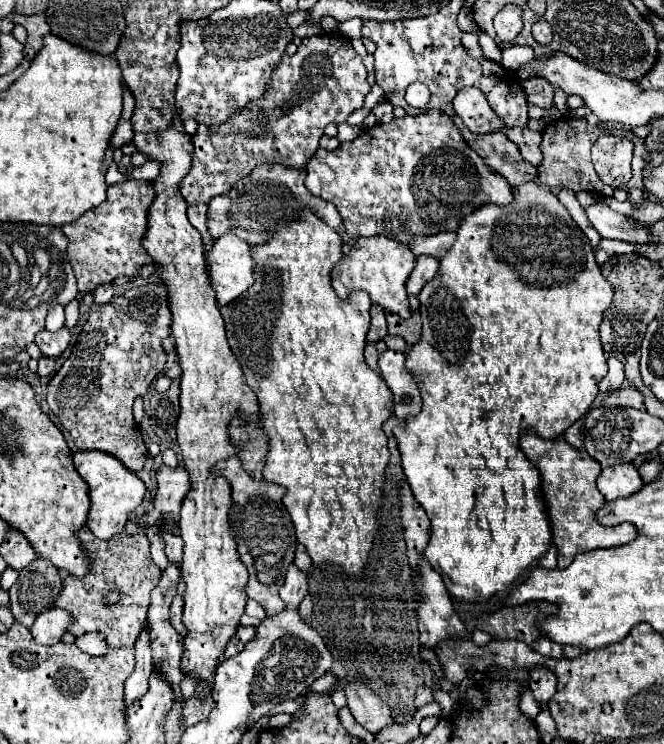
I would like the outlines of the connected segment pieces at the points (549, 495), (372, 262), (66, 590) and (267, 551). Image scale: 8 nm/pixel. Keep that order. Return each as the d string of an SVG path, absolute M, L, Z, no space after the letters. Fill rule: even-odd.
M523 432L519 438L521 450L527 454L527 458L539 468L541 480L543 480L543 494L547 512L551 518L553 528L553 544L557 546L557 567L564 569L571 564L577 552L589 552L597 548L609 548L609 546L621 546L629 544L637 538L637 526L633 524L619 524L619 528L603 528L603 524L597 522L597 510L603 508L605 498L597 490L597 476L601 474L601 466L591 458L585 450L577 450L559 440L543 440L535 432Z
M385 236L357 238L351 252L335 264L331 272L331 284L339 294L339 298L349 298L351 292L365 290L369 292L373 304L401 318L409 318L409 300L407 300L409 296L405 284L413 268L415 268L415 256L411 254L409 246Z
M129 520L125 530L115 534L111 540L99 540L91 534L89 528L81 528L77 538L81 540L83 550L93 558L93 564L85 578L69 576L63 582L61 594L55 600L57 608L71 612L73 624L69 632L73 636L83 636L89 632L103 634L109 648L133 646L149 610L149 594L157 586L161 576L159 566L151 560L149 554L149 540L139 530L141 524ZM111 590L119 590L119 602L107 604L105 594Z
M237 456L219 460L213 472L229 480L233 488L233 504L243 506L243 508L233 508L229 516L231 516L231 530L237 540L241 560L249 570L247 596L257 600L265 608L267 616L279 614L279 610L285 610L283 600L279 598L279 590L285 582L287 566L293 562L293 556L295 556L293 522L289 518L287 508L281 502L287 492L279 484L271 484L267 480L255 480L253 476L249 476L243 470L241 458Z

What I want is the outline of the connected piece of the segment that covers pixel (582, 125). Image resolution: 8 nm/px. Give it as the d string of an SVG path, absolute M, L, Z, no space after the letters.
M559 118L543 130L543 142L541 142L541 152L543 152L543 162L537 168L539 170L539 180L551 188L571 188L571 190L597 190L603 192L603 182L595 178L595 168L591 162L591 148L603 131L599 126L592 126L586 123L583 118Z

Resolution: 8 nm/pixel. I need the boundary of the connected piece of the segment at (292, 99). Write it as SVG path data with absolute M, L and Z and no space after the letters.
M321 34L303 38L301 46L293 56L283 54L261 100L251 100L249 106L245 106L239 114L231 116L219 128L199 124L197 132L191 136L193 166L191 172L183 178L183 198L187 200L187 204L193 206L197 206L199 202L207 204L213 196L229 192L233 184L243 176L247 176L257 164L283 164L291 168L303 168L307 160L317 152L325 126L331 122L333 124L345 122L353 110L363 106L363 98L367 96L369 90L371 88L367 84L367 70L347 36Z

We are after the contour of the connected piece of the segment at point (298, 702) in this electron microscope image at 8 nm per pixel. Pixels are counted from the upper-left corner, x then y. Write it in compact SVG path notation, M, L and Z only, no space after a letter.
M299 695L294 700L285 700L283 702L280 702L275 708L273 708L273 710L269 711L269 714L271 714L271 716L281 712L294 714L301 708L304 703L304 700L305 695Z

